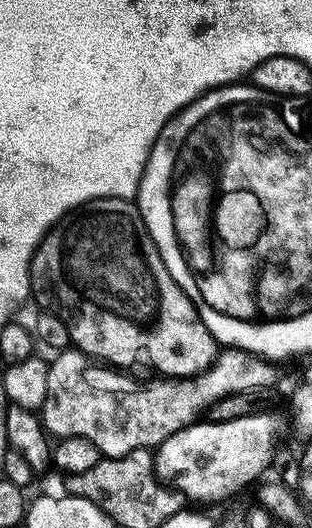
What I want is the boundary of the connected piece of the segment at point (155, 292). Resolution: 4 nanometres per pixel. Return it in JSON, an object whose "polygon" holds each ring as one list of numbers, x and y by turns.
{"polygon":[[91,199,57,220,29,262,29,285,32,298,65,322,70,344,90,360,102,359,102,364,125,369,121,367,128,365,130,355,137,363,149,362,162,376,188,377,208,369,219,354,217,338,203,325,175,277,167,273,141,212,128,199]]}

